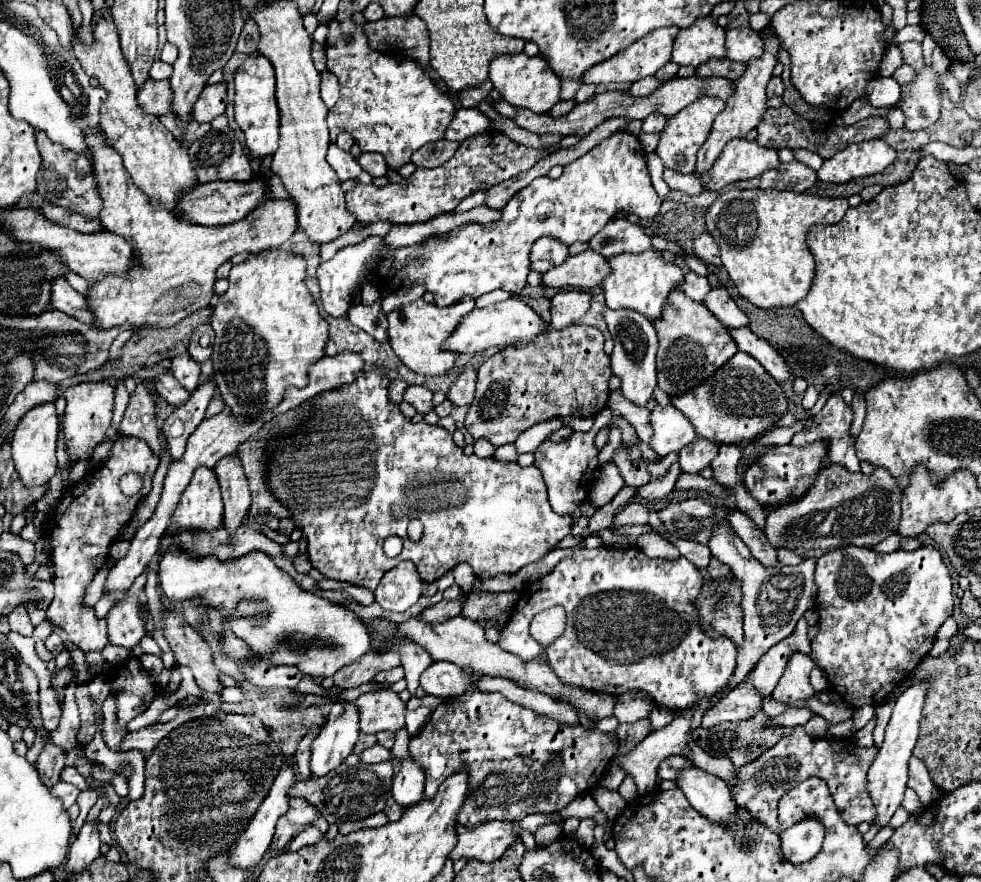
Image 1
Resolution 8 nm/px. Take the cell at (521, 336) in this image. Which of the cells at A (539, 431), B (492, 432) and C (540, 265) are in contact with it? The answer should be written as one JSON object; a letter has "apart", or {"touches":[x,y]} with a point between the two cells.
{"A":"apart","B":{"touches":[529,343]},"C":"apart"}

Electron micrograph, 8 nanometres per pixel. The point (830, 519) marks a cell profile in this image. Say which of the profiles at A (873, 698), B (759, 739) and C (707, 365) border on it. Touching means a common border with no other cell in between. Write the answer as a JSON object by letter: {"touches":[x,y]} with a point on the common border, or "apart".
{"A":{"touches":[850,545]},"B":"apart","C":"apart"}

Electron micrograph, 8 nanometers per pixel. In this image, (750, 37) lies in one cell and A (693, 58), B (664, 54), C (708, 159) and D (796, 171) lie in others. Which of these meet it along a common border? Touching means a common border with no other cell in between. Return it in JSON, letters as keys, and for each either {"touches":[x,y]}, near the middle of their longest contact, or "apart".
{"A":{"touches":[725,44]},"B":"apart","C":{"touches":[763,52]},"D":"apart"}

